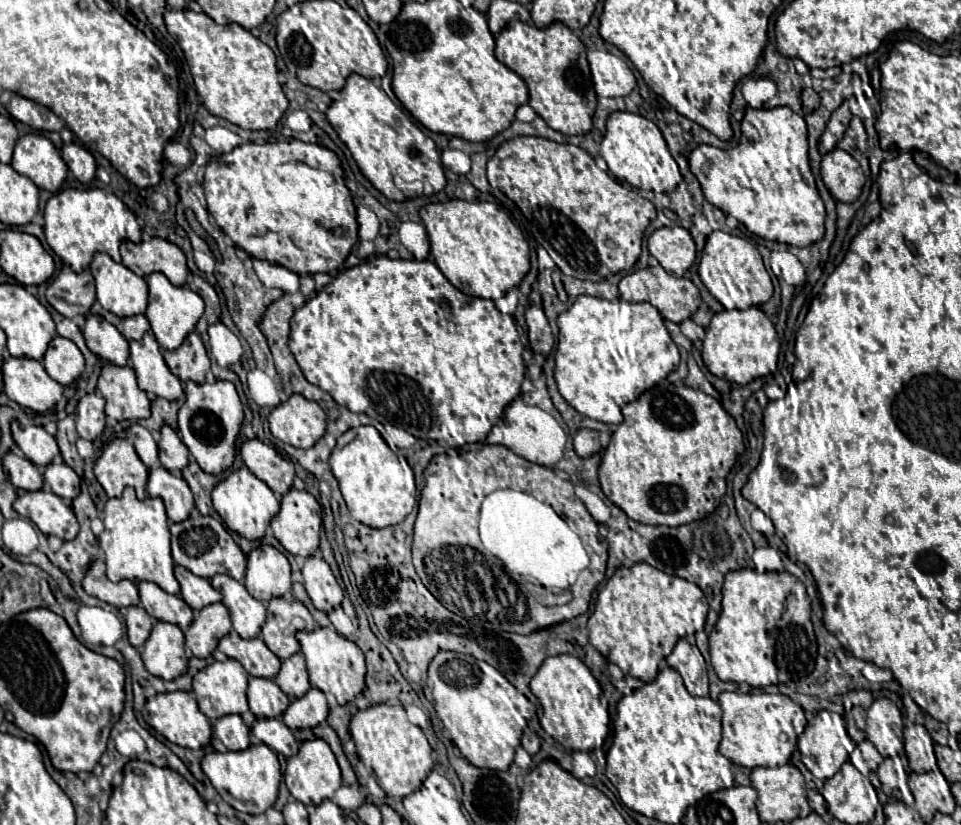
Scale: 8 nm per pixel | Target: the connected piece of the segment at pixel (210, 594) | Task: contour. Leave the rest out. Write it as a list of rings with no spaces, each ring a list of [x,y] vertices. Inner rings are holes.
[[[174,566],[174,574],[176,574],[176,578],[182,586],[182,598],[192,610],[200,610],[208,604],[214,604],[214,602],[222,600],[220,592],[216,592],[210,586],[210,580],[188,572],[184,566]]]

